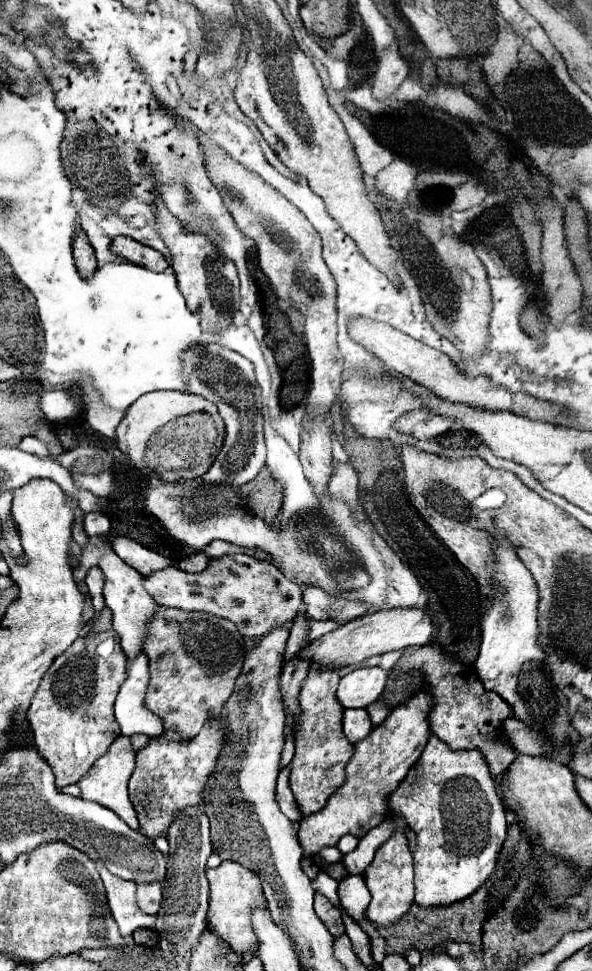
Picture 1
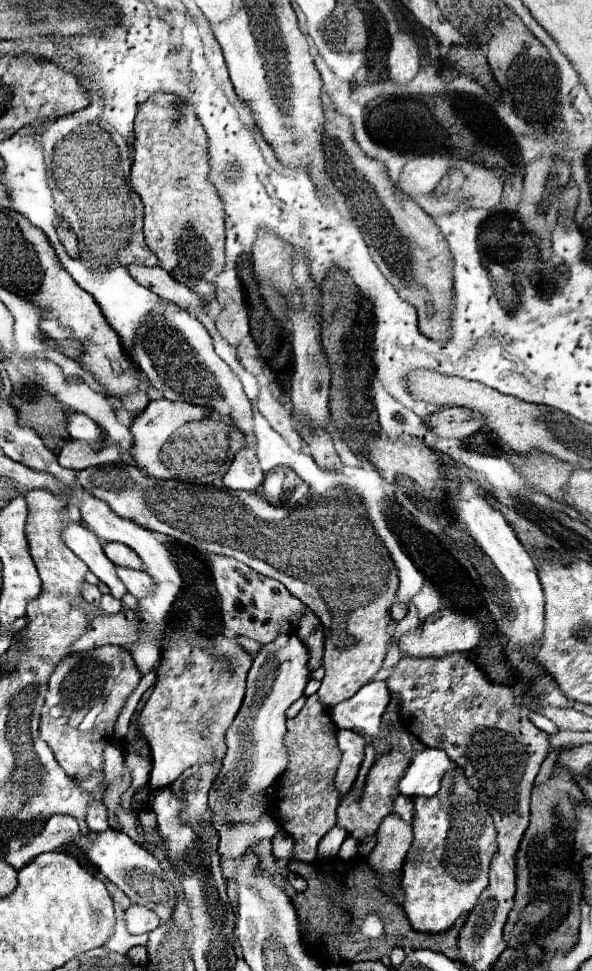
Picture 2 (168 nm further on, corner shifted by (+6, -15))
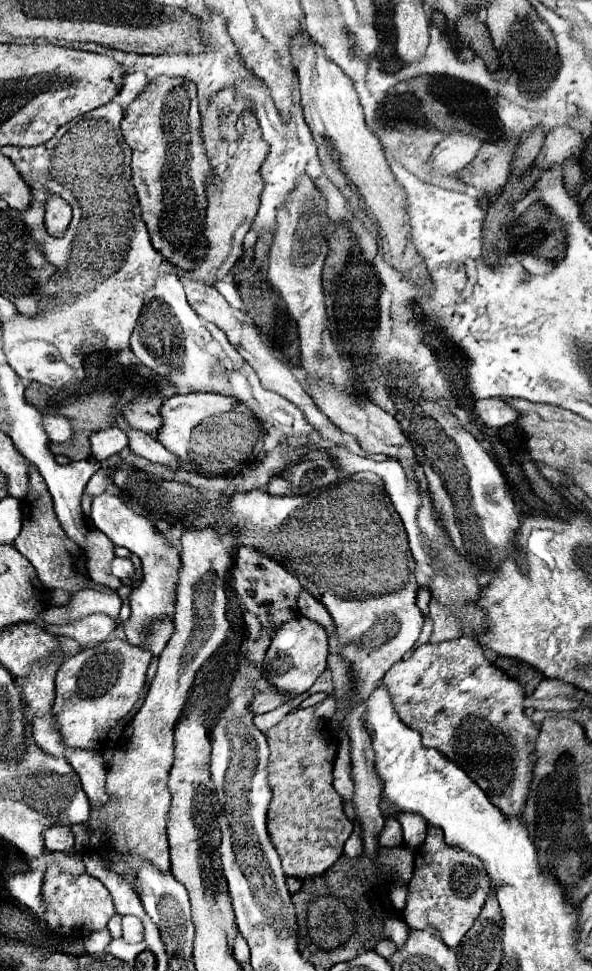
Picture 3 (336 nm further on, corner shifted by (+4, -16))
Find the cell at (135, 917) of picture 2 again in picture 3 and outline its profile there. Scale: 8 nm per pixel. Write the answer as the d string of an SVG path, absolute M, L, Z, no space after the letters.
M123 916L123 940L131 944L143 940L143 924L139 918Z

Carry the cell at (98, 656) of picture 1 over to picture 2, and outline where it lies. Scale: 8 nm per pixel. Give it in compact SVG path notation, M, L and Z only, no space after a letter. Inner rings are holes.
M117 645L71 653L53 671L41 711L39 737L49 745L55 761L75 785L81 785L85 775L103 771L103 749L113 741L115 721L139 679L141 675L129 651ZM55 707L61 709L59 717L55 717Z

